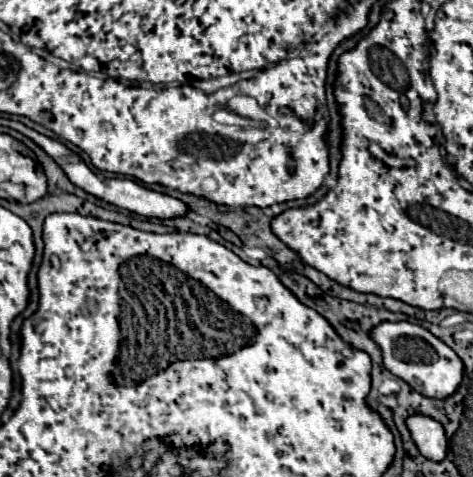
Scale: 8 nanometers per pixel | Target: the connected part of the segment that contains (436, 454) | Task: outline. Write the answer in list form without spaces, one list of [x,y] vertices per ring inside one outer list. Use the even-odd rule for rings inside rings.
[[[410,415],[406,423],[420,453],[430,461],[444,461],[448,445],[442,423],[424,415]]]

